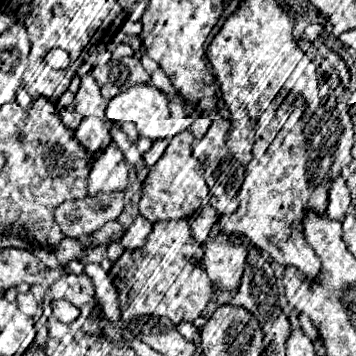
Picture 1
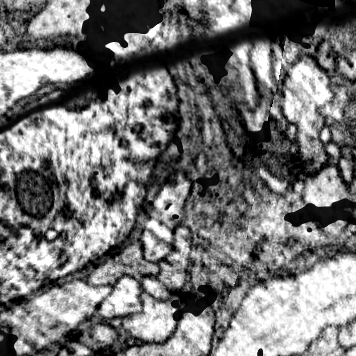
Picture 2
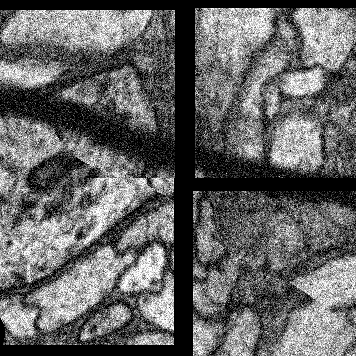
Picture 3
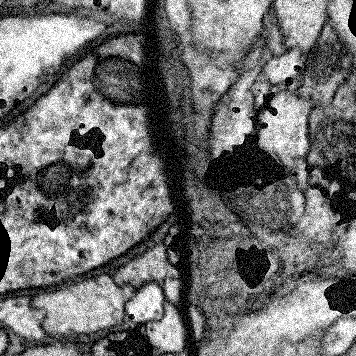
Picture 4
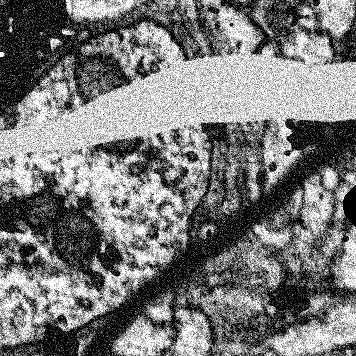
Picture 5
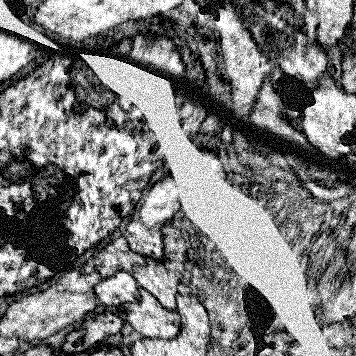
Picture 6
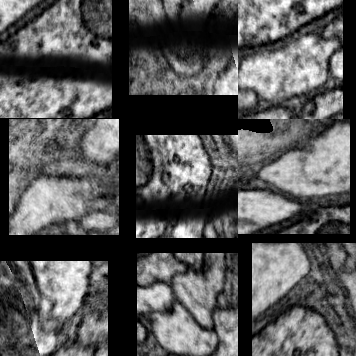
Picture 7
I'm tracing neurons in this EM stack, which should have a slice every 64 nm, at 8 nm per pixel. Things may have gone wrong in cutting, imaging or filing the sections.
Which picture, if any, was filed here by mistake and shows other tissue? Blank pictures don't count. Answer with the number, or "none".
1

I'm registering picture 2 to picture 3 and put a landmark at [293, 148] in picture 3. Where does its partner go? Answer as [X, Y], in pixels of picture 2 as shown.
[304, 92]

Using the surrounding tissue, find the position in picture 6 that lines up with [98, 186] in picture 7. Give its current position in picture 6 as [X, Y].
[328, 315]

